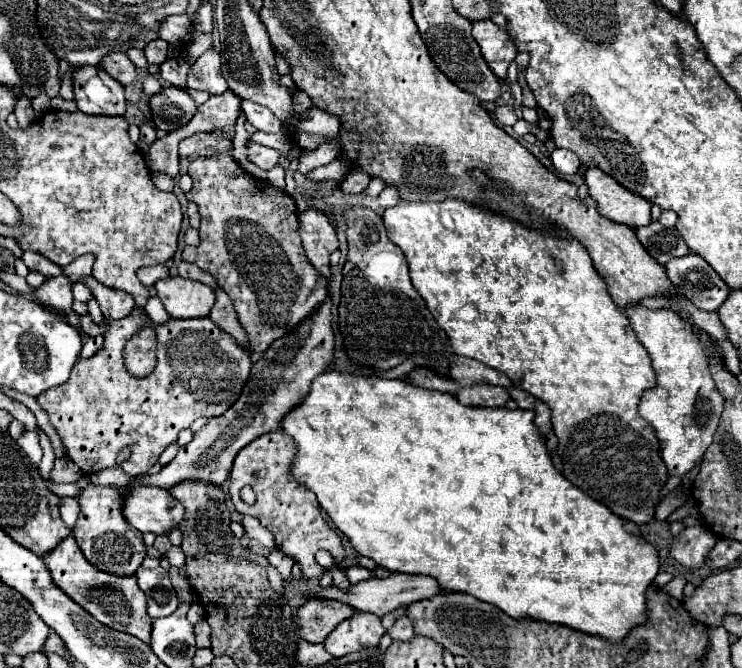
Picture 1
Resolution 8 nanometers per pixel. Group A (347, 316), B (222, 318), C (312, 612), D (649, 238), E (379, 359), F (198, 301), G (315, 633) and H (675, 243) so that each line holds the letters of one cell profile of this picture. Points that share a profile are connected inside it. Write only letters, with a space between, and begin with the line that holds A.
A E
B
C G
D H
F

